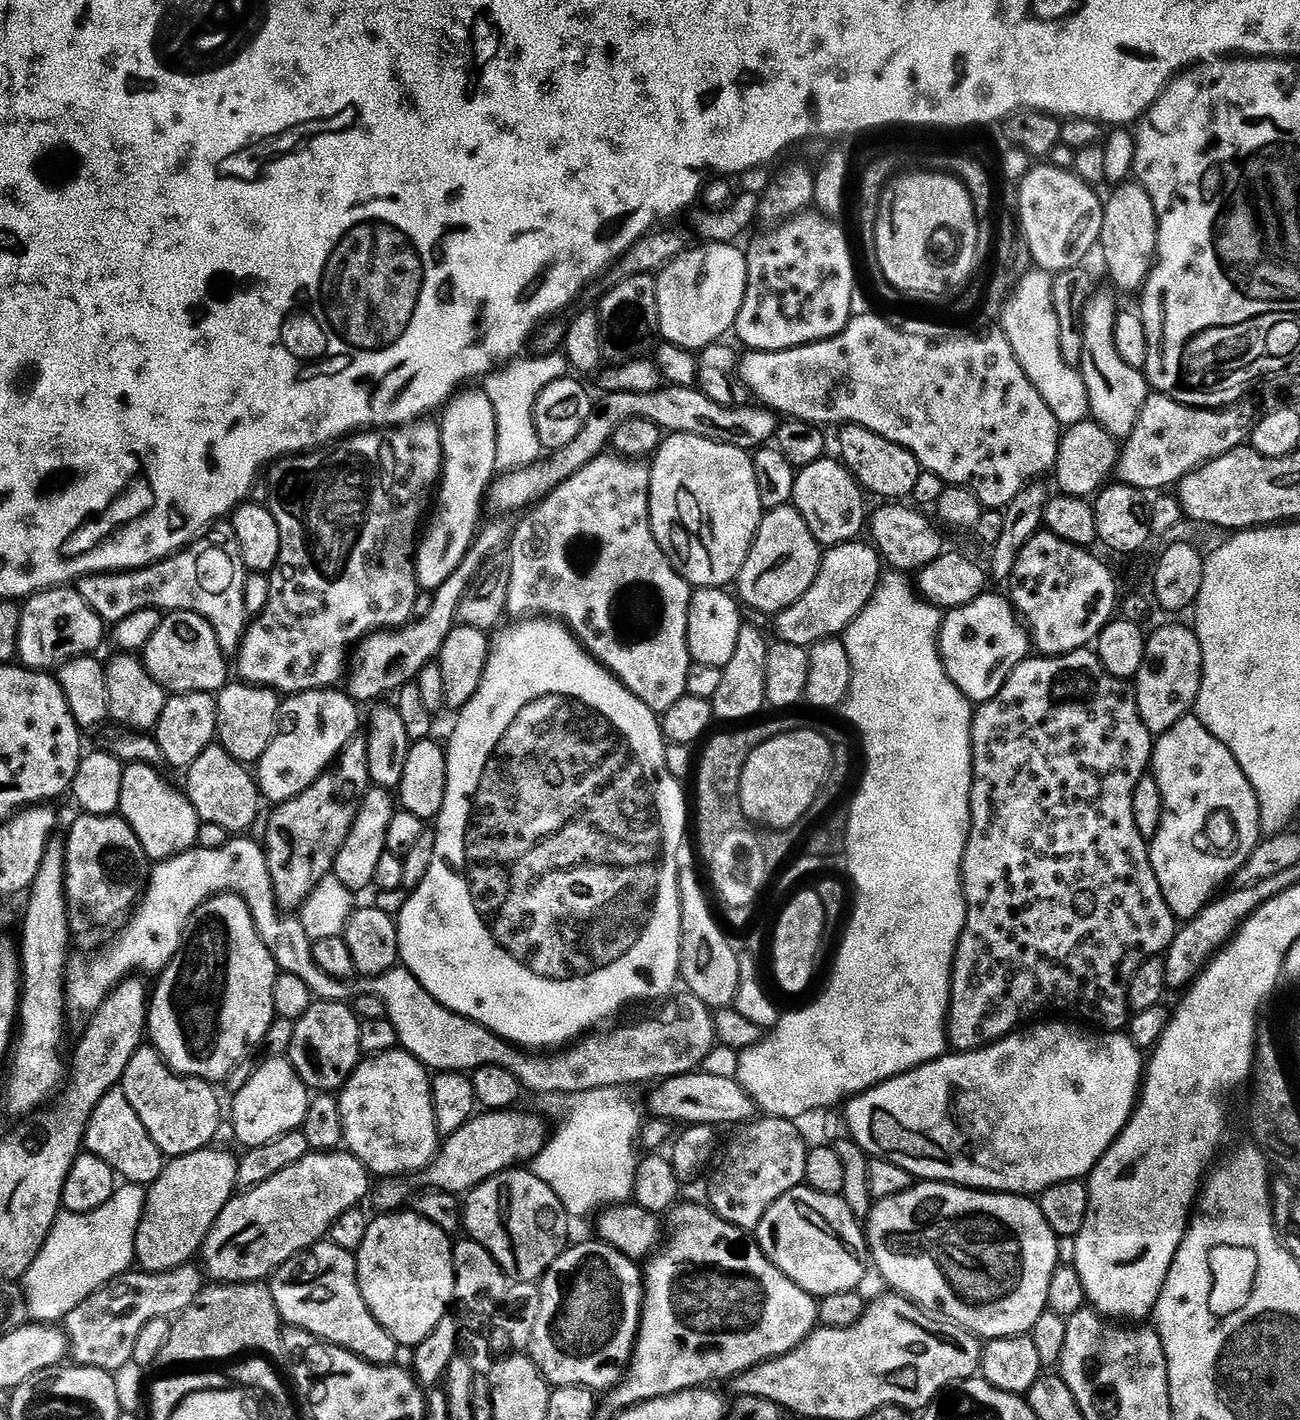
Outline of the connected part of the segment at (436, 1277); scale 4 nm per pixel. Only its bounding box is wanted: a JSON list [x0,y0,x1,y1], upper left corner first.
[355,1210,454,1350]

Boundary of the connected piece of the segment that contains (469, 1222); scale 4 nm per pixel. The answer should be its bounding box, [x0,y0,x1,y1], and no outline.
[462,1166,570,1282]

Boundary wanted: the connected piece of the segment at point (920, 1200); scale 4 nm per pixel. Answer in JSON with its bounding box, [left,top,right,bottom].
[866,1182,1061,1341]

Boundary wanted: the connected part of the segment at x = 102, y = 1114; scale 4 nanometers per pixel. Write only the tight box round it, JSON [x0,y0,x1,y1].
[87,1086,166,1186]

